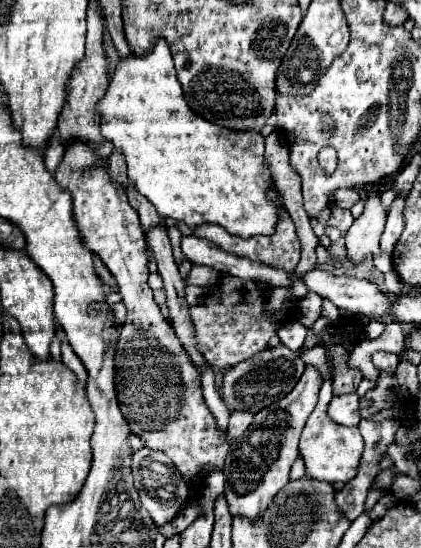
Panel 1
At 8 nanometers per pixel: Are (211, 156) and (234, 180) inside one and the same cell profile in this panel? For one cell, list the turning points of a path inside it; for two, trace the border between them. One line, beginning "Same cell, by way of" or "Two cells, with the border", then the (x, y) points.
Same cell, by way of (219, 172)

